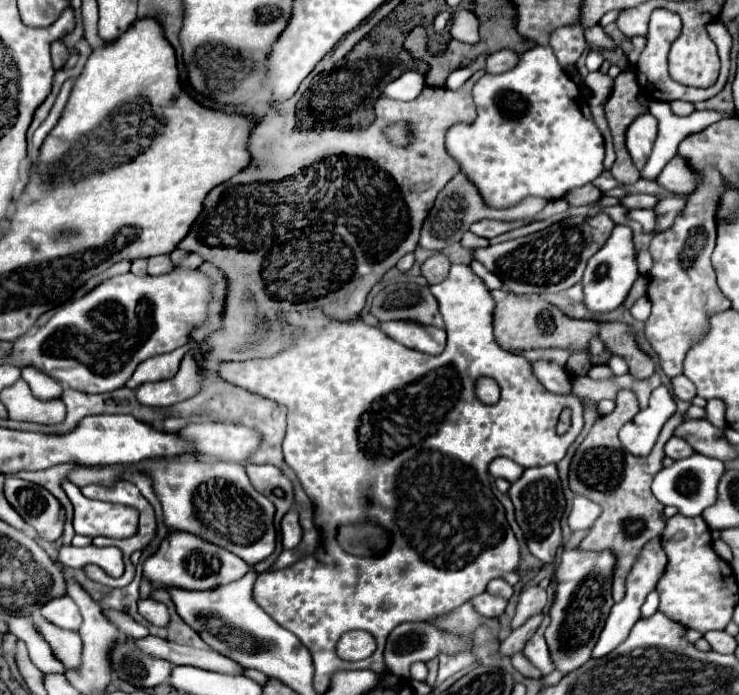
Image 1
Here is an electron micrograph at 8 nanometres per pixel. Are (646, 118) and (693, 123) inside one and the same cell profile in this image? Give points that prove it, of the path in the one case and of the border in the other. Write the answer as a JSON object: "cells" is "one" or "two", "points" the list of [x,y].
{"cells":"two","points":[[640,171],[645,166],[647,159],[651,156],[658,135],[657,118],[651,112],[647,111]]}

